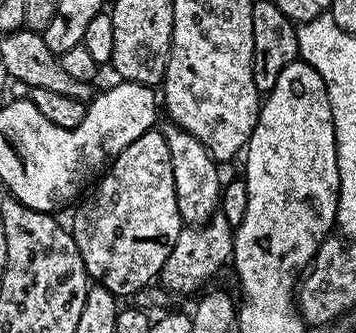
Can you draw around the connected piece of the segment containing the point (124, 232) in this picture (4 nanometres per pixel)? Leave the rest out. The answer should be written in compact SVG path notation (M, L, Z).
M150 130L143 133L139 138L135 138L135 142L131 142L131 146L127 146L118 156L113 157L107 171L96 181L96 184L92 191L80 201L80 204L82 203L81 209L73 216L71 231L75 238L75 246L79 246L79 254L83 258L83 266L87 270L90 281L102 284L118 298L124 298L124 296L129 296L129 298L136 297L138 292L144 292L146 288L150 287L160 277L163 270L163 262L167 262L167 254L171 254L171 246L175 246L175 238L179 238L183 227L181 215L179 214L179 202L175 194L175 174L171 170L171 150L167 150L167 138L164 131Z

